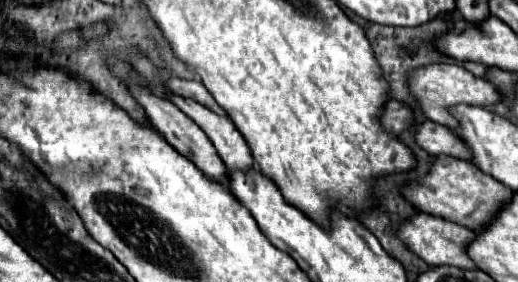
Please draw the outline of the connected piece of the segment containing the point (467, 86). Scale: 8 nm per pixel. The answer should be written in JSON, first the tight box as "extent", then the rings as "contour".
{"extent":[410,64,502,128],"contour":[[[432,64],[432,66],[410,72],[410,88],[416,94],[416,98],[420,100],[424,114],[430,120],[434,120],[436,124],[442,124],[448,128],[458,128],[458,120],[448,112],[452,106],[468,104],[468,106],[488,108],[502,100],[500,92],[496,90],[496,86],[490,80],[476,78],[472,72],[468,72],[466,68],[456,66],[456,64]]]}

